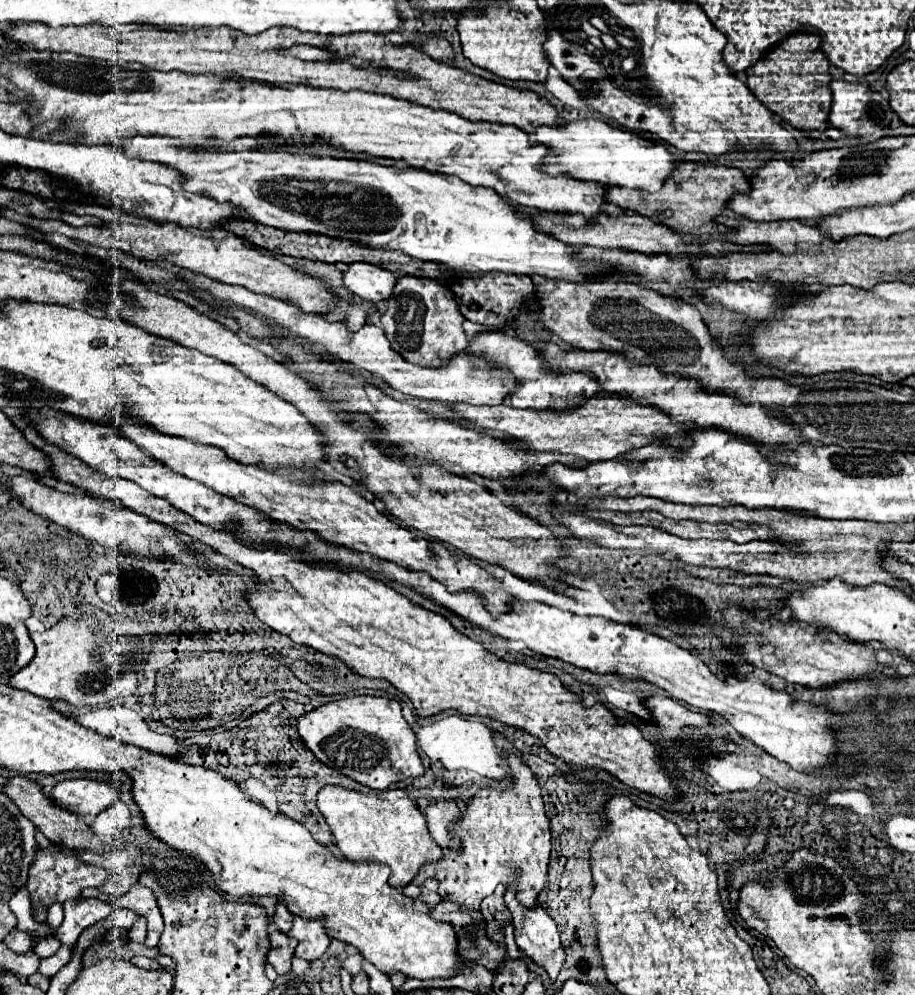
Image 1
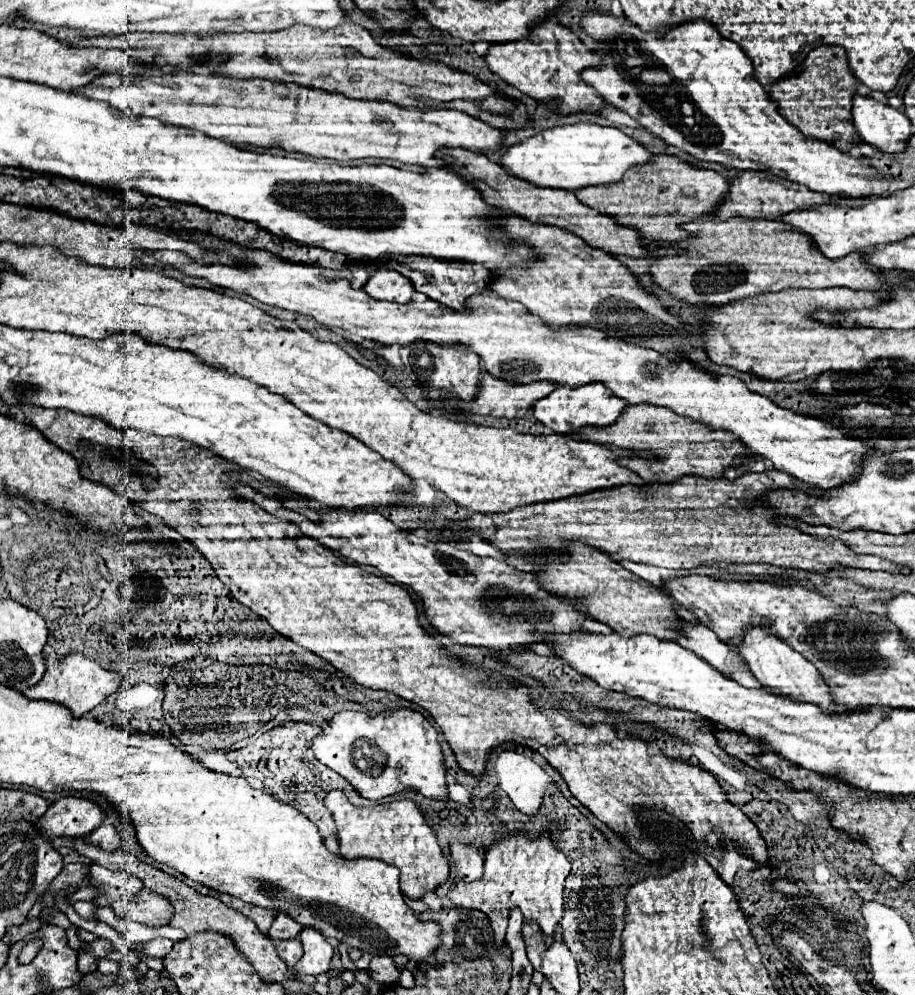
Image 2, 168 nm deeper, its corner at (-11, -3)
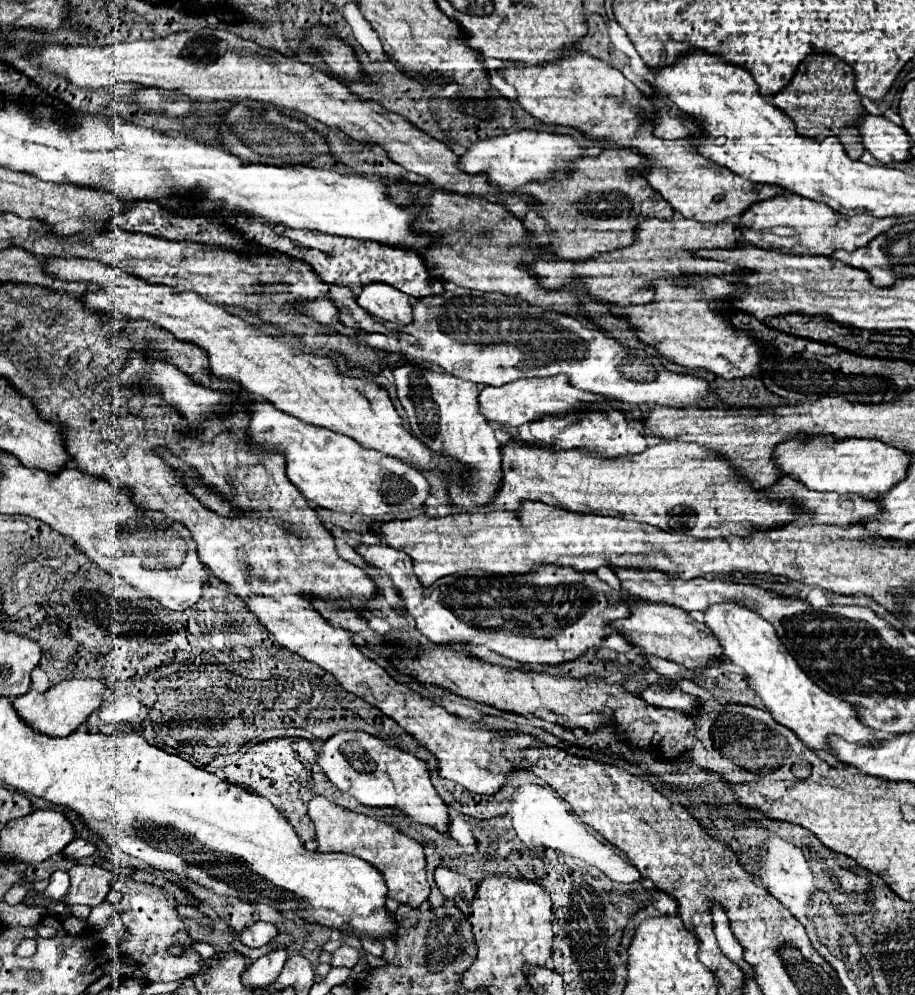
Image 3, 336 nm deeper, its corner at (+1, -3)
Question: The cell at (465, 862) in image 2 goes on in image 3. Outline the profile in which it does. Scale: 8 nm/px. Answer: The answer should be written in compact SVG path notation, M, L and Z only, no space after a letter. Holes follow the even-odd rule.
M437 867L435 869L435 883L437 883L437 887L445 899L461 897L463 901L471 903L471 899L475 897L475 885L451 869Z

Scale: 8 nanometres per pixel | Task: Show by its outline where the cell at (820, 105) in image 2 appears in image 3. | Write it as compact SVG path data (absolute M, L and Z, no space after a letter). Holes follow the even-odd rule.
M809 55L799 65L799 69L797 69L793 81L789 83L789 87L785 87L785 91L777 93L773 99L775 99L775 105L795 121L795 127L797 127L799 135L811 137L811 139L825 139L829 135L839 137L851 159L859 159L865 153L865 147L863 147L863 141L861 141L861 135L859 135L859 119L863 115L867 115L867 111L861 105L861 97L855 91L853 69L845 61L841 61L839 57L835 57L835 55Z

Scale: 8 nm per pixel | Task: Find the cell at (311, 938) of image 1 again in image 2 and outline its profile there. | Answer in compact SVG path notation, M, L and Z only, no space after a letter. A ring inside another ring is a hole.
M305 927L301 931L299 939L303 943L305 953L291 971L301 973L301 975L319 975L319 973L329 971L333 947L327 943L327 939L321 935L321 931L317 931L313 927Z

